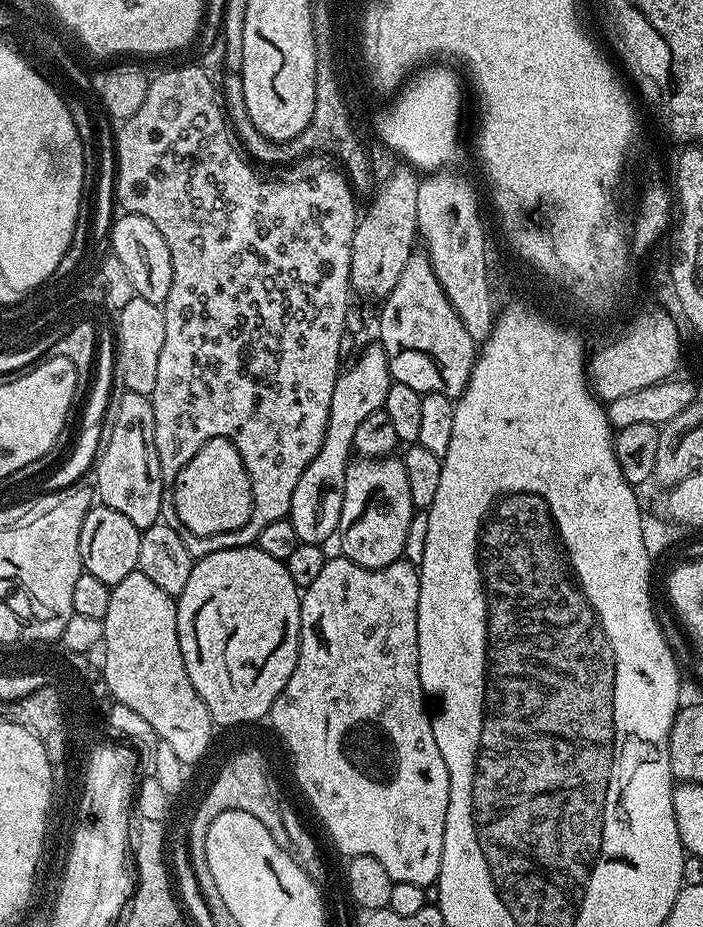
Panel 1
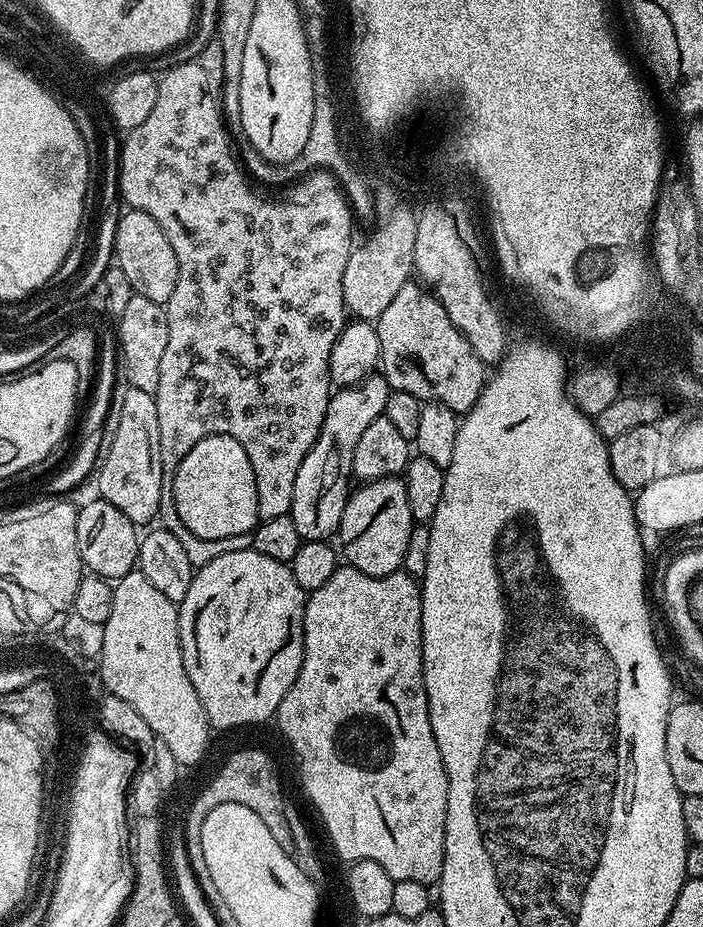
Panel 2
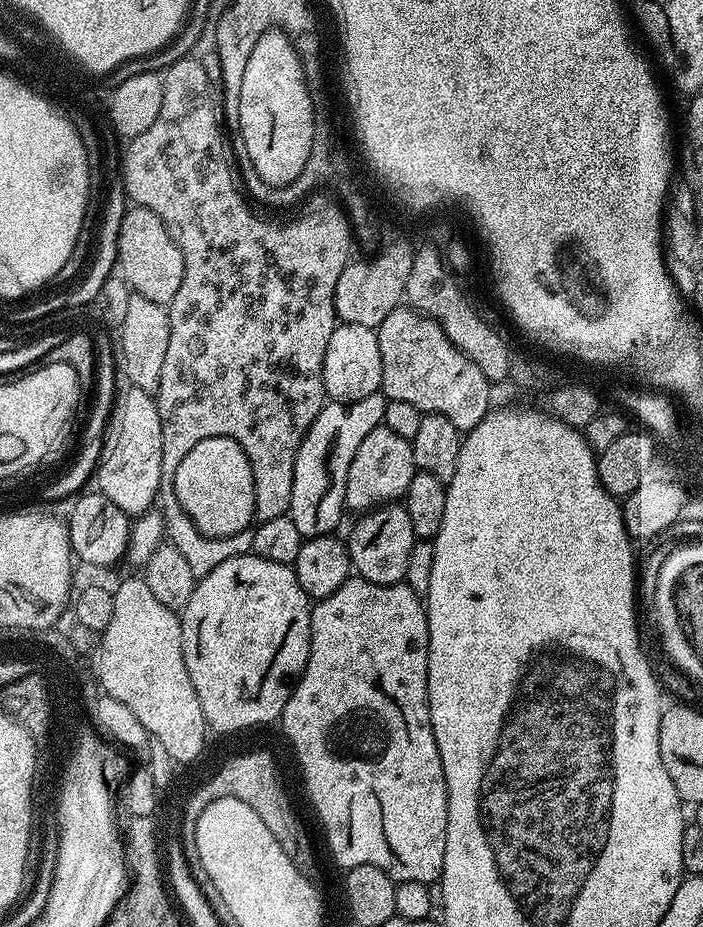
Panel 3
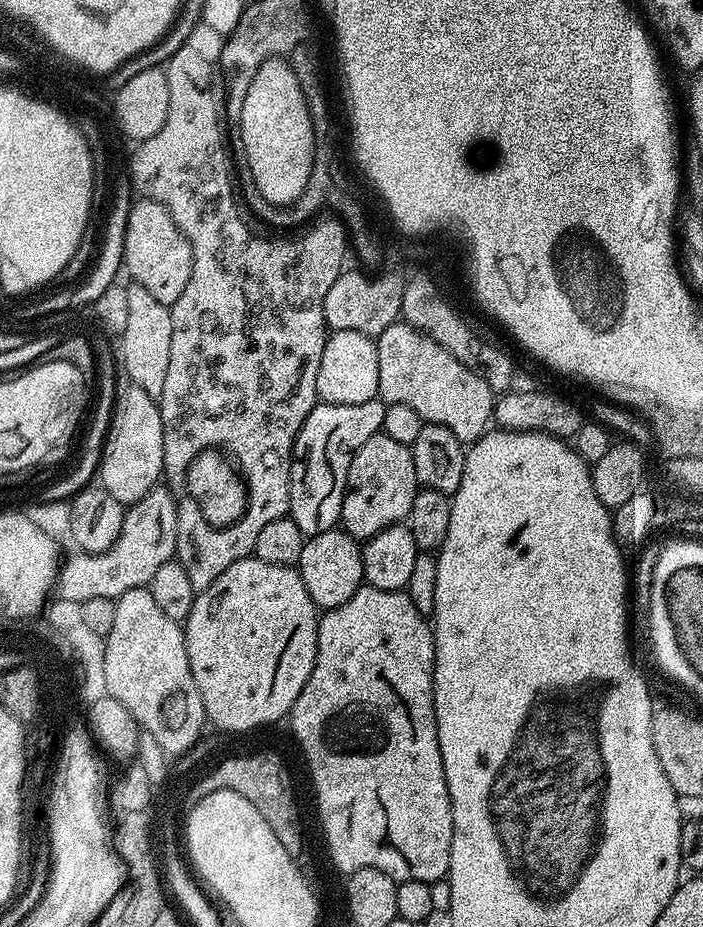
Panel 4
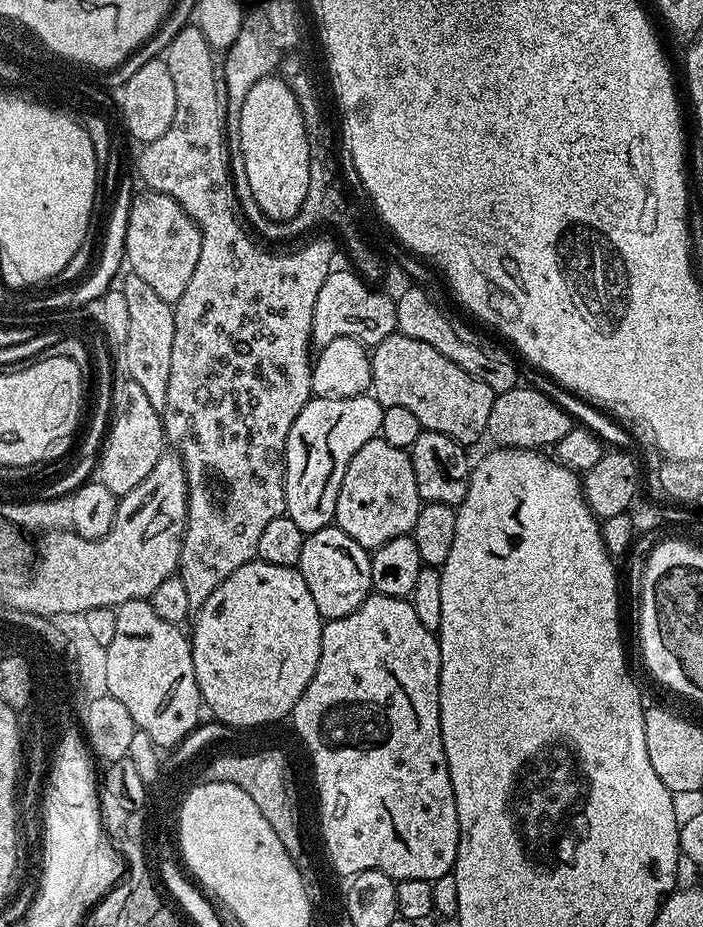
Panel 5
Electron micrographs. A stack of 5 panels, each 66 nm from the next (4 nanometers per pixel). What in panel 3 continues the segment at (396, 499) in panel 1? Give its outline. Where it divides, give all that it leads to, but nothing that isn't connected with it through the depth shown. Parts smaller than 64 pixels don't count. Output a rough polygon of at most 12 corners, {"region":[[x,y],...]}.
{"region":[[403,503],[361,515],[346,536],[355,575],[399,584],[416,545]]}

